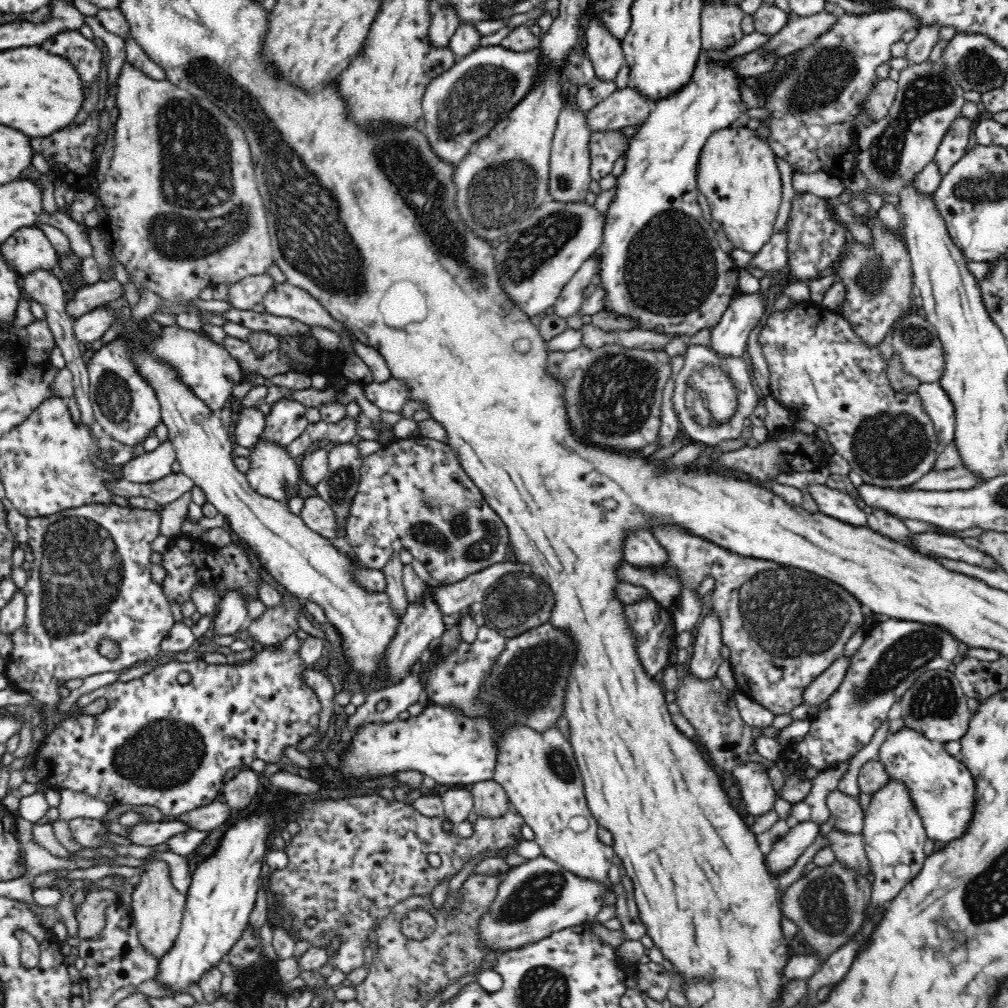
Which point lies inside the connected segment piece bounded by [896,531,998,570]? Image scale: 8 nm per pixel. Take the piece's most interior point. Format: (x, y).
(934, 545)

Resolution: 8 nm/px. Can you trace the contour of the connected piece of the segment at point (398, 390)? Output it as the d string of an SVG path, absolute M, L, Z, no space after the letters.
M390 376L386 382L376 382L366 384L365 394L370 402L373 402L381 411L390 413L401 413L403 404L411 399L407 382L403 378Z

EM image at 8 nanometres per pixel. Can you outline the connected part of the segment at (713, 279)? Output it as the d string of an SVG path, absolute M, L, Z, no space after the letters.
M705 56L697 62L691 81L686 84L686 86L683 86L683 89L680 89L675 95L667 99L652 104L653 109L651 113L641 124L641 128L634 135L634 138L632 138L630 146L618 131L595 132L591 134L589 154L591 159L591 178L594 181L600 181L608 174L611 174L616 160L627 150L627 147L629 147L626 155L624 173L617 176L616 194L614 194L614 199L605 215L604 230L602 230L602 244L600 244L600 248L598 248L597 256L600 257L598 268L600 279L602 280L599 286L604 289L603 310L612 313L612 315L630 319L630 321L634 323L634 329L638 328L662 334L675 333L684 336L695 334L698 330L702 330L702 328L711 329L720 322L724 311L728 308L734 294L739 288L740 268L734 264L730 254L720 248L716 231L712 229L708 220L704 218L703 212L698 204L698 166L700 166L700 154L702 154L702 150L704 150L704 146L706 146L710 135L714 134L717 130L730 127L737 120L741 120L747 111L746 104L740 100L740 95L738 95L738 84L742 84L742 82L748 84L751 88L756 88L756 90L761 88L760 82L756 80L756 77L742 77L742 75L738 75L734 69L730 69L730 65L714 63L712 58Z

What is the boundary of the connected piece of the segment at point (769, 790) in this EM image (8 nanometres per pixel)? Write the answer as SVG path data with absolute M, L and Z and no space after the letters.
M748 762L746 766L736 766L733 776L740 786L741 798L748 814L758 819L775 808L779 793L772 787L766 770L760 764Z

